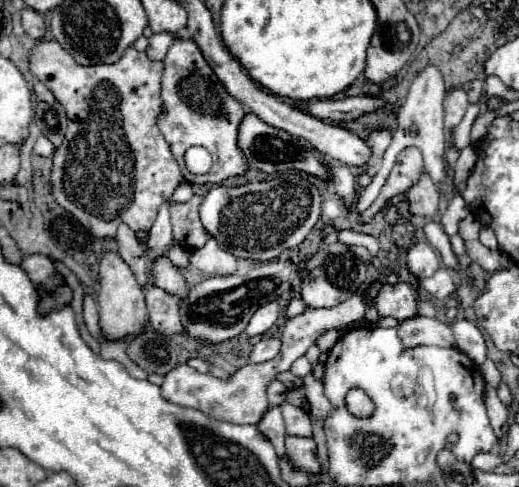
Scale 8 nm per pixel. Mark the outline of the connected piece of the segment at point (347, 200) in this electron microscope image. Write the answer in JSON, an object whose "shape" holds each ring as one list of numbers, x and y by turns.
{"shape":[[330,165,332,173,334,173,334,181,332,181,332,189,334,193,338,193,344,201,344,207,348,211,354,209,354,203,356,203,356,179,354,175,350,173,348,167,336,167,336,165]]}

